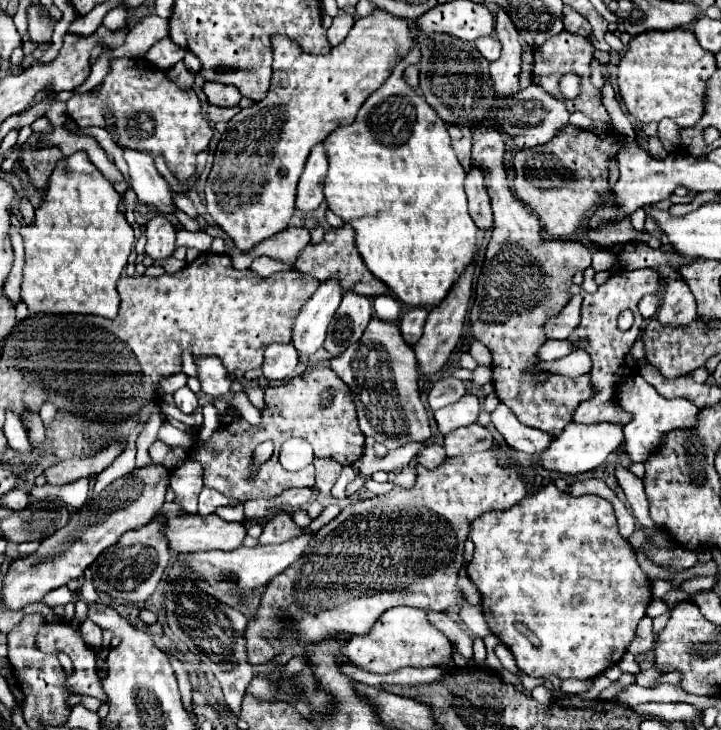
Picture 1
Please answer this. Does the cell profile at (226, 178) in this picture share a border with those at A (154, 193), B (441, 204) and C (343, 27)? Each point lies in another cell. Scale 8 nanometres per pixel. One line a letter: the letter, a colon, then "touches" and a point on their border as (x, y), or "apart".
A: apart
B: touches (361, 106)
C: touches (346, 36)

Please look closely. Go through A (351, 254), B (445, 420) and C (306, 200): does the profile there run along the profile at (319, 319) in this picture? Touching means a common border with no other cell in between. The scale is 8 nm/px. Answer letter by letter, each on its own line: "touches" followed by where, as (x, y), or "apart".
A: touches (334, 279)
B: apart
C: apart

